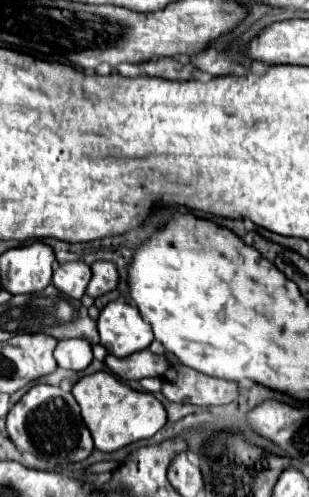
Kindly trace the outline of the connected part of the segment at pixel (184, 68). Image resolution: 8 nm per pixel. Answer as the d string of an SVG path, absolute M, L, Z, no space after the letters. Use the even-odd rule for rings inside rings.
M160 58L138 64L138 68L148 76L158 76L166 80L190 80L194 66L190 62L178 62L174 58Z

